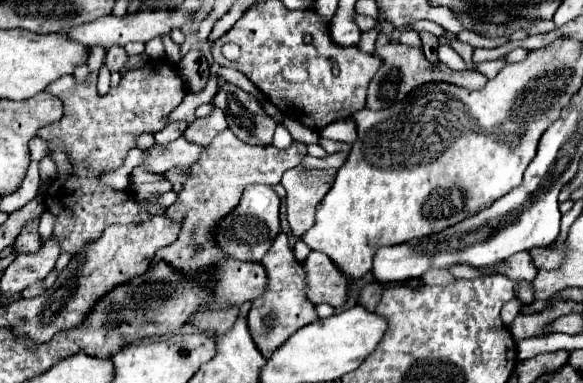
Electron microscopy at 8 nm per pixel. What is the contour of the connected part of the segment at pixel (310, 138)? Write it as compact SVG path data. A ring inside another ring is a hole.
M284 118L282 124L288 128L288 132L290 132L294 140L300 140L300 142L306 142L306 144L318 144L320 134L316 130L308 128L308 126L304 126L304 124L296 122L296 120L290 120L290 118Z

